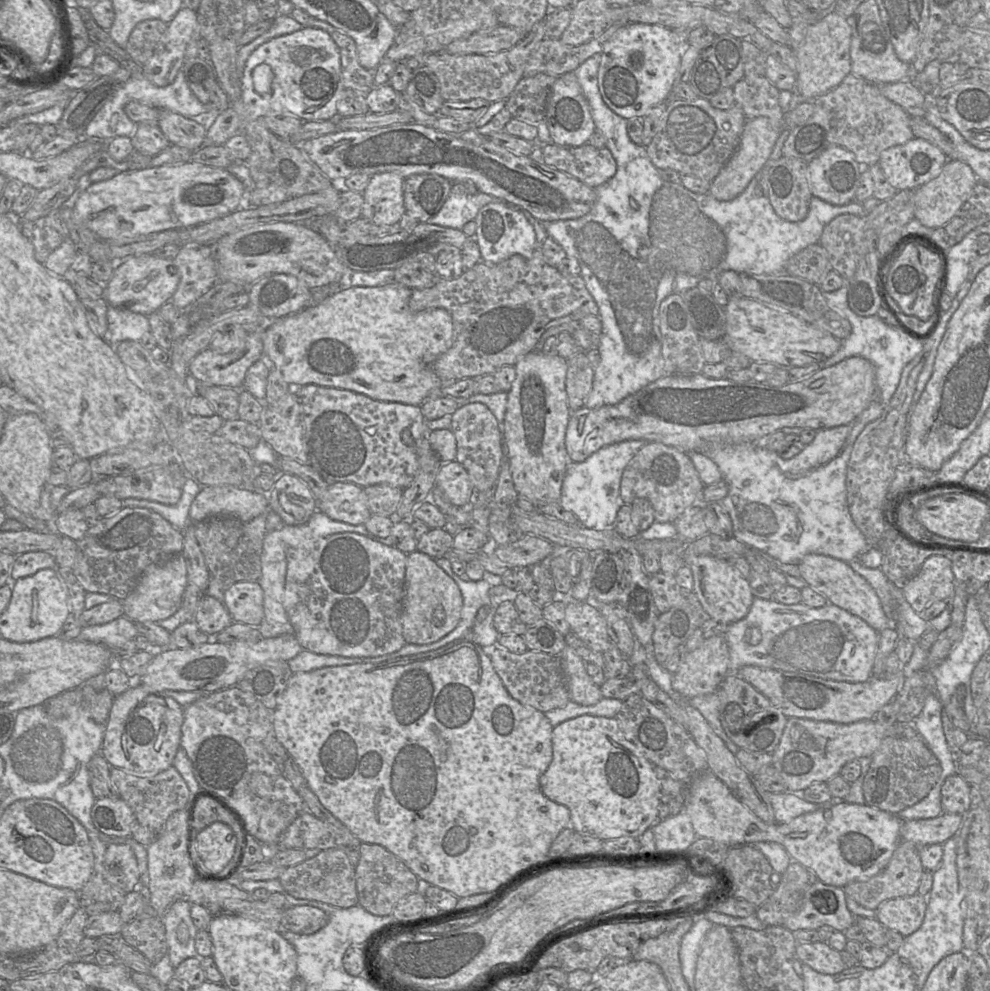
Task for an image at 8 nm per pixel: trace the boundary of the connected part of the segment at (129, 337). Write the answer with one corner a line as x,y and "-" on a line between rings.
108,307
107,310
107,332
105,339
109,344
117,344
122,341
140,341
146,334
150,333
150,326
147,316
129,310

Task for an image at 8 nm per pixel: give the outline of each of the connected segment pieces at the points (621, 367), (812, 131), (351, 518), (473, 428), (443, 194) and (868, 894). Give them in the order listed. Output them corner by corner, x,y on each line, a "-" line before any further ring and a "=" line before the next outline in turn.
595,54
574,73
589,103
595,132
605,137
606,147
616,161
615,175
595,188
596,200
590,211
580,218
540,222
523,211
534,227
538,244
542,244
549,236
562,246
567,256
578,261
580,276
599,308
598,317
602,323
602,331
597,350
600,361
595,366
593,386
584,402
584,407
589,409
618,404
629,395
667,375
661,354
659,327
659,307
667,296
698,287
701,279
717,280
719,274
728,270
751,274
785,274
789,259
808,246
819,243
825,226
834,218
841,214
864,216
867,213
863,205
855,200
845,205
833,205
812,196
805,219
799,222
786,221
777,215
768,197
757,197
754,192
752,194
753,188
768,174
767,163
753,177
747,188
730,201
719,201
709,193
697,194
680,183
663,180
650,160
646,147
635,144
629,138
628,121
612,111
603,101
598,87
600,61
601,55
=
849,74
834,89
812,100
814,112
803,124
794,127
783,145
782,156
810,162
832,146
852,152
863,167
877,164
880,154
914,138
911,116
882,95
876,84
=
346,482
330,484
318,500
317,510
351,525
362,525
372,515
362,487
=
468,403
452,414
450,430
455,435
457,454
455,461
466,470
474,490
492,489
499,477
503,458
503,434
492,412
482,403
=
415,174
405,178
403,197
406,211
419,223
427,223
445,203
451,184
437,174
=
902,841
895,849
890,861
877,875
866,881
856,881
847,884
844,891
861,906
876,910
878,906
889,899
909,897
917,894
918,887
924,873
919,856
919,847
909,841

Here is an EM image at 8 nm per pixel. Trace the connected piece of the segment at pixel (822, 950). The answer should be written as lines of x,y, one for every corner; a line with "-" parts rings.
827,942
798,943
795,954
801,964
821,974
836,975
846,969
840,952
831,948

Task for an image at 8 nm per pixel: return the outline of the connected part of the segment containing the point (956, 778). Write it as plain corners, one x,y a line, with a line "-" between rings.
957,774
948,776
941,787
944,813
964,815
971,810
971,785

